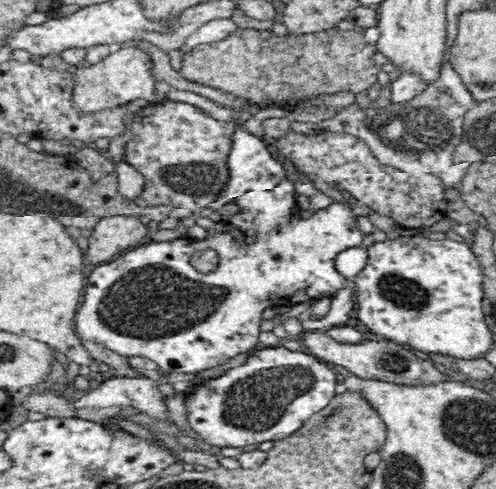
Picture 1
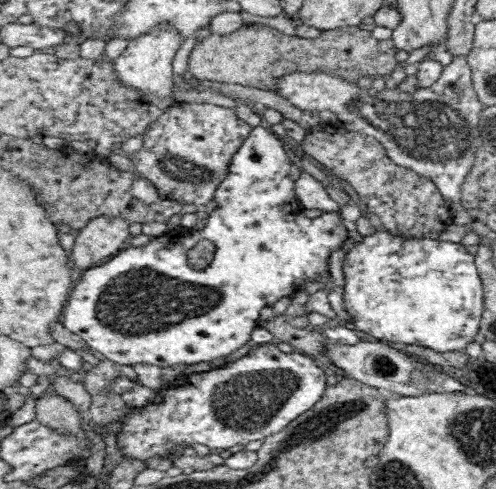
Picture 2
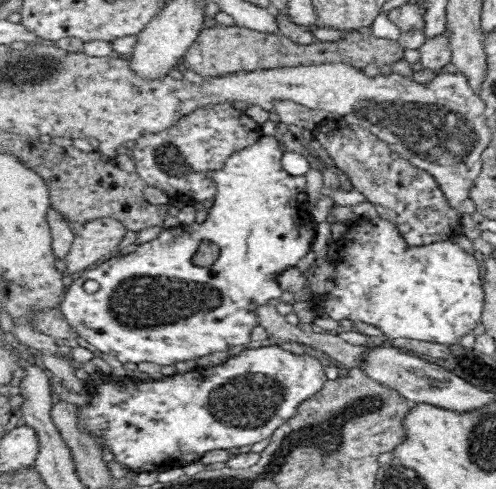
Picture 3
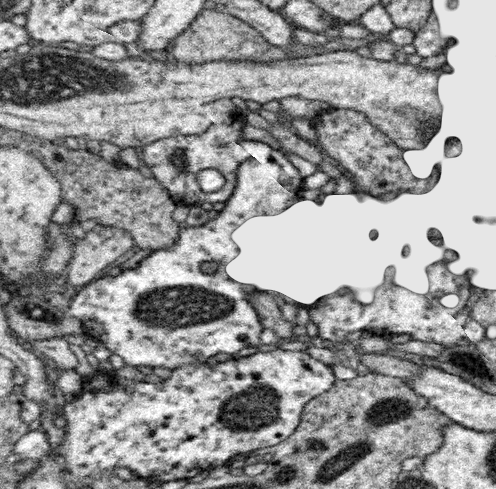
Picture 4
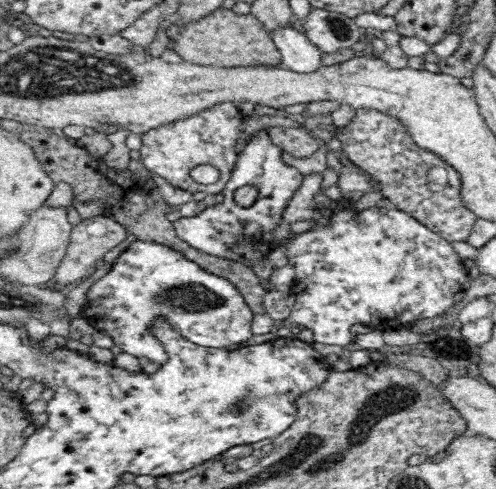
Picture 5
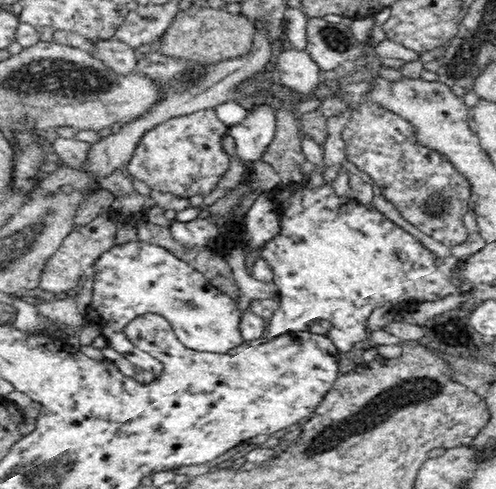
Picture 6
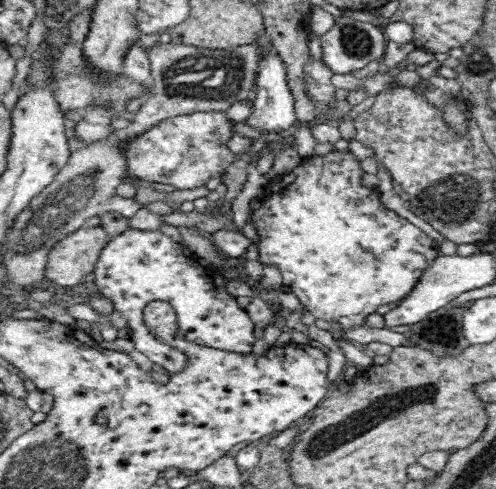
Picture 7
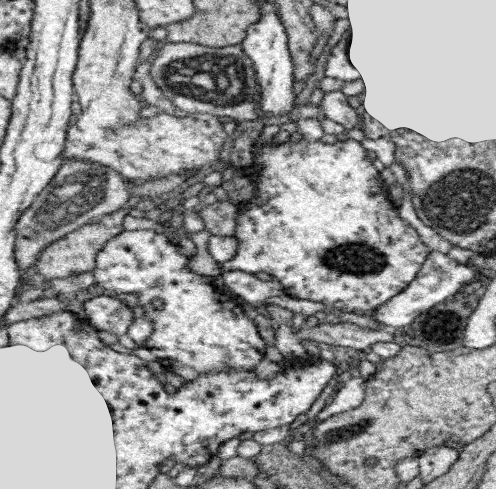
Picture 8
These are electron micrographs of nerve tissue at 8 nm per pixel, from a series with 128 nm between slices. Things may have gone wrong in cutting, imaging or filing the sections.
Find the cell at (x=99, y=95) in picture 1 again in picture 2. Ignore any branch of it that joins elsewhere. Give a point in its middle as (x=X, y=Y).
(x=147, y=65)

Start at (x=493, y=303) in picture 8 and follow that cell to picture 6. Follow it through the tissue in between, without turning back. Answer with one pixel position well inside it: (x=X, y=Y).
(x=491, y=320)

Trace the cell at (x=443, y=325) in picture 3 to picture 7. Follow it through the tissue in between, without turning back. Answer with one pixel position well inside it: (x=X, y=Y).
(x=342, y=252)

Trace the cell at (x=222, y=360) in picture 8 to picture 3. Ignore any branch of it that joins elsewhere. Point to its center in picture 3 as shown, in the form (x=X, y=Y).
(x=152, y=306)

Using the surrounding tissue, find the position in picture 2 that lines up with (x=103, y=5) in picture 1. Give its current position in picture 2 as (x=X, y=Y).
(x=113, y=3)

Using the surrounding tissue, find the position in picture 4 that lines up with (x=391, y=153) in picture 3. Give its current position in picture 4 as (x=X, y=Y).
(x=383, y=146)

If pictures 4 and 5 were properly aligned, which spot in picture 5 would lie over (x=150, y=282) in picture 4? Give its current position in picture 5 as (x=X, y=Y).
(x=142, y=275)

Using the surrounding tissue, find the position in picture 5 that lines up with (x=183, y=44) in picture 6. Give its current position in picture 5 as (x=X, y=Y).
(x=193, y=38)

